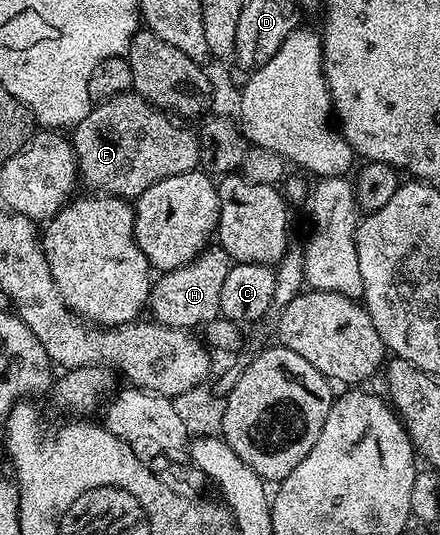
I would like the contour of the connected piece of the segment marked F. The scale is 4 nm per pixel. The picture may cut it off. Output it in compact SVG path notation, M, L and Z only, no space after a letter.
M129 93L97 103L84 119L75 124L76 132L71 132L72 148L76 150L78 175L92 186L96 193L117 195L119 199L134 201L150 185L158 185L166 177L178 177L178 173L190 173L201 166L201 146L197 132L183 127L169 112L148 103L140 95Z

